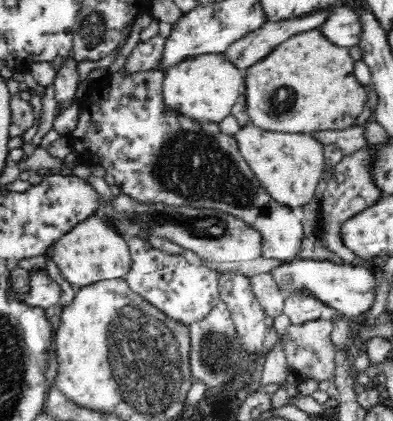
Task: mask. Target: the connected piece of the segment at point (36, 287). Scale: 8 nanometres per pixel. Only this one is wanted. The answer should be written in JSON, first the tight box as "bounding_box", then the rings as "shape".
{"bounding_box":[16,269,61,308],"shape":[[[46,269],[32,270],[27,293],[18,292],[16,296],[28,304],[40,304],[44,308],[56,305],[61,296],[60,284],[52,280]]]}

